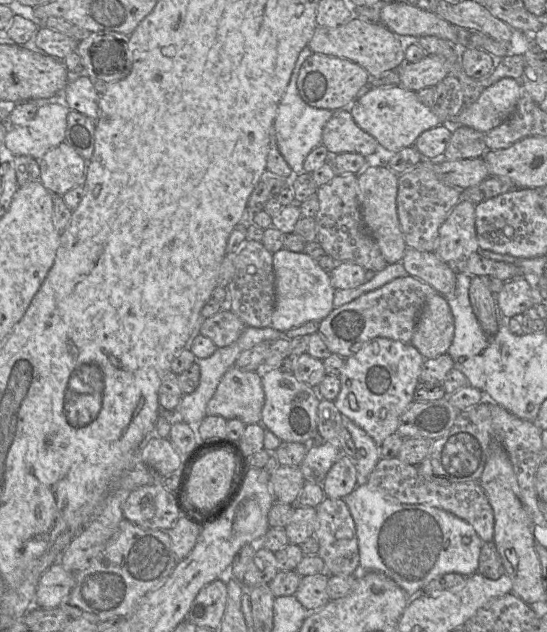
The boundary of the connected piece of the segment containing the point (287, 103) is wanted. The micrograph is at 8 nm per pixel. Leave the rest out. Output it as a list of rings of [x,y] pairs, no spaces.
[[[306,46],[300,52],[295,63],[290,82],[279,103],[277,115],[274,121],[274,134],[277,147],[294,173],[304,172],[303,165],[308,154],[318,145],[322,144],[322,134],[326,123],[336,111],[319,109],[306,104],[301,98],[297,80],[301,66],[314,52]]]

